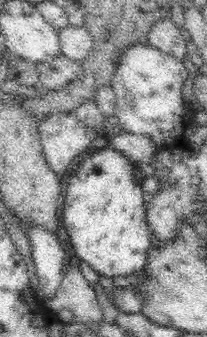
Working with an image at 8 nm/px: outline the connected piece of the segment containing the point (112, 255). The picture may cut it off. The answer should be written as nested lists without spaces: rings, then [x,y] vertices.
[[[110,144],[98,149],[91,156],[84,157],[82,164],[68,178],[66,196],[62,198],[61,222],[67,230],[69,236],[67,239],[72,244],[72,250],[99,276],[106,278],[138,275],[143,272],[147,263],[148,249],[151,245],[151,232],[144,212],[147,196],[140,187],[143,175],[133,163],[128,157],[112,149]]]

